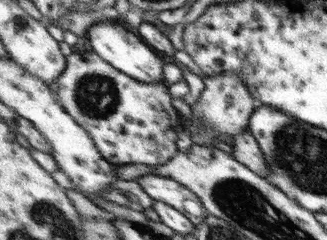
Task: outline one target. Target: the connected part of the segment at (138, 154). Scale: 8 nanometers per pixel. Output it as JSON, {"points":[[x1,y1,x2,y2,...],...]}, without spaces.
{"points":[[95,51,76,52,67,55,68,65,53,84,51,90,59,95,61,104,76,121,85,127,91,138,96,142,101,154,112,164,167,164,177,153,177,130,179,130,179,114,173,106,169,86,166,82,141,82,131,75,121,72,110,62,107,62]]}

